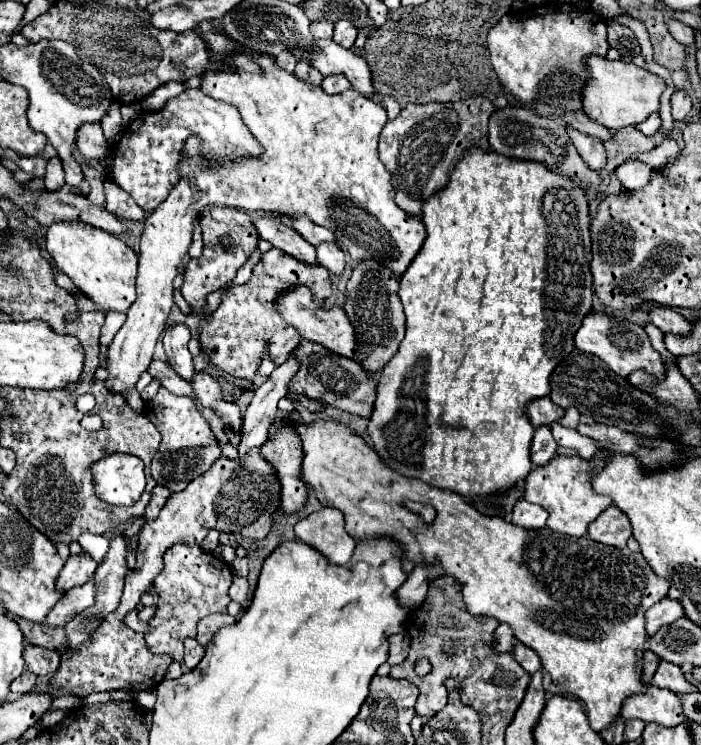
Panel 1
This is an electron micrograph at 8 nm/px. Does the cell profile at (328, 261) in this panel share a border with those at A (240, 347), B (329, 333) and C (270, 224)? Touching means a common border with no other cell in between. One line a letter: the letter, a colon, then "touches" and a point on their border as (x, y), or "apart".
A: touches (324, 266)
B: apart
C: touches (316, 254)

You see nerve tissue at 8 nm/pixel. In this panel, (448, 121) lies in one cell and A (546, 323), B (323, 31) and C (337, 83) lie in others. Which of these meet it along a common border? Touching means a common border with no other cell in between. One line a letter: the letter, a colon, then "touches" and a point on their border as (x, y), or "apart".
A: touches (450, 174)
B: apart
C: apart

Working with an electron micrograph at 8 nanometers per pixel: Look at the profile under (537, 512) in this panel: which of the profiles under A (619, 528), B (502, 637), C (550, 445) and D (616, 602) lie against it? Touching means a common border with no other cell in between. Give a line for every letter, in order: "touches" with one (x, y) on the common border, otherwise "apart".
A: apart
B: apart
C: apart
D: touches (525, 528)

